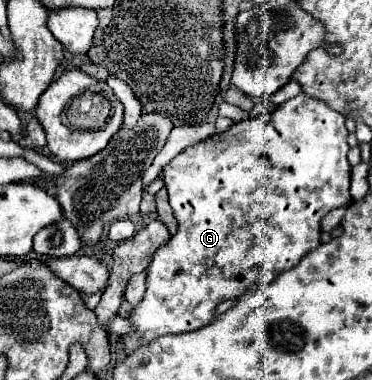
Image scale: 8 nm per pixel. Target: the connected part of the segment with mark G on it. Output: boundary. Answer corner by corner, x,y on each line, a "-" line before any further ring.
299,94
297,98
291,98
289,102
277,106
277,110
257,116
257,118
247,118
243,122
231,124
229,130
225,130
223,134
213,134
207,140
201,140
193,146
187,146
183,152
179,152
165,168
163,168
163,182
165,188
169,192
169,204
175,212
175,218
179,222
179,230
177,234
165,244
161,246
153,260
151,266
147,268
147,292
143,296
143,300
139,302
139,306
133,308
129,320
137,326
137,332
133,336
123,338
125,342
125,352
131,354
137,346
141,344
149,344
151,340
165,336
165,334
181,334
181,332
193,332
199,330
203,326
207,326
211,320
215,320
215,308
219,302
225,300
235,300
239,296
243,296
247,290
251,290
253,286
267,286
269,282
273,282
275,274
271,272
285,272
291,270
293,266
297,266
297,262
301,262
301,258
305,258
305,254
309,254
309,250
315,250
321,244
321,218
325,214
329,214
335,208
341,206
349,206
351,194
349,194
349,182
351,182
351,164
347,162
347,128
345,128
345,116
339,114
337,110
333,110
325,100
321,98
313,98
307,94

